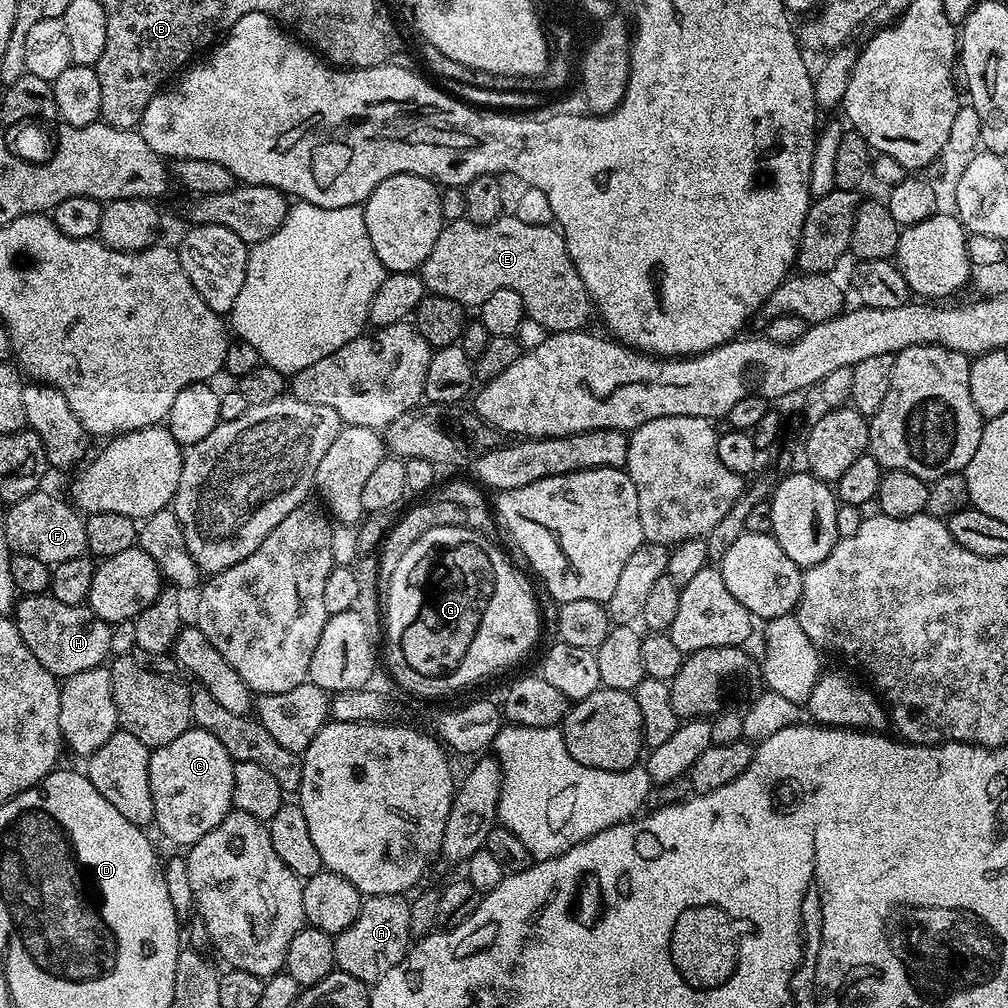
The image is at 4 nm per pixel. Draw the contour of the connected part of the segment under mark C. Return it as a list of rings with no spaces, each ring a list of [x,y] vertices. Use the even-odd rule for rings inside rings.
[[[191,727],[183,732],[174,742],[166,742],[166,746],[151,749],[150,758],[150,788],[154,798],[156,811],[155,827],[160,827],[160,832],[168,840],[176,844],[191,846],[199,842],[214,826],[218,826],[233,811],[232,795],[234,794],[234,761],[232,755],[206,730]]]

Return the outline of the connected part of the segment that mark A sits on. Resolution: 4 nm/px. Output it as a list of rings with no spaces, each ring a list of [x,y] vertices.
[[[382,894],[361,899],[358,918],[346,930],[335,933],[332,945],[336,968],[358,978],[363,984],[373,985],[386,970],[398,966],[407,954],[413,939],[410,930],[410,903],[403,895]]]

